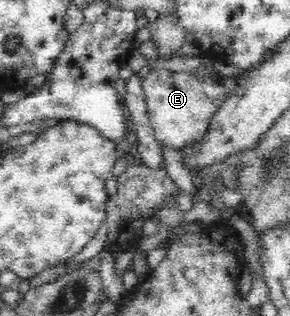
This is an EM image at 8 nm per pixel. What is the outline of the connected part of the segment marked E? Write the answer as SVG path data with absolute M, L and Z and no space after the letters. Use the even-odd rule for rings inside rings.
M168 68L152 70L143 78L148 120L152 133L163 146L181 150L204 134L212 114L226 99L226 89L212 83L210 79L189 72L172 72Z

